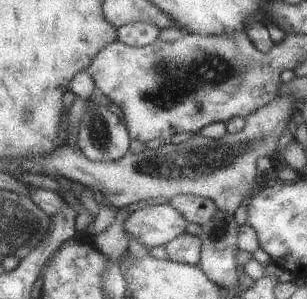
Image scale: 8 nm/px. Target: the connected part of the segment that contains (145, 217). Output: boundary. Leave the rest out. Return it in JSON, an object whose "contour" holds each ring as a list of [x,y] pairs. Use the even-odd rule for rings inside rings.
{"contour":[[[159,204],[131,212],[122,227],[129,237],[149,249],[177,237],[185,229],[185,220],[169,204]]]}

